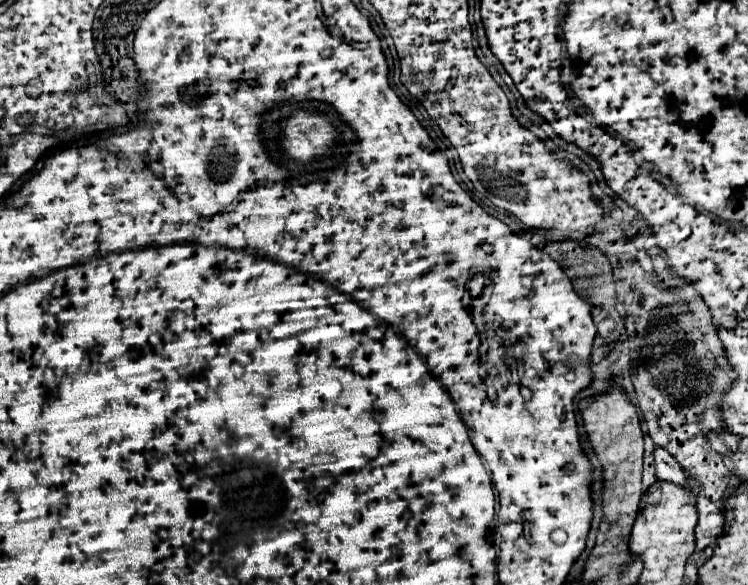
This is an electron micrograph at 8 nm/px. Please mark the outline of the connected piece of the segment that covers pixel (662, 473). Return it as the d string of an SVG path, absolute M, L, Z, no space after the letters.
M662 447L654 449L654 465L656 465L656 477L658 479L670 479L678 485L684 483L680 465L676 463L676 459L666 449L662 449Z

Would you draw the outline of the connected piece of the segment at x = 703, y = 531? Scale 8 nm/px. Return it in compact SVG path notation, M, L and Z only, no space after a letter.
M698 496L696 507L698 511L698 523L696 526L696 545L698 549L704 549L708 545L714 545L716 539L726 531L724 513L708 499Z

